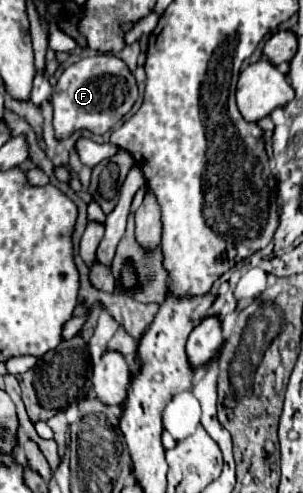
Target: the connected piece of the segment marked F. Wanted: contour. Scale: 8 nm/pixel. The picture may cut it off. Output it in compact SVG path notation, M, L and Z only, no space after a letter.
M110 53L80 59L60 75L56 83L56 93L52 95L56 137L68 137L72 131L80 127L90 129L96 135L102 135L132 109L136 99L136 81L122 59Z

